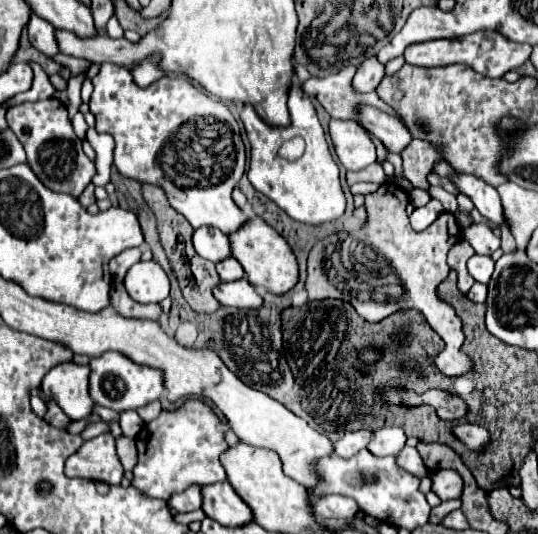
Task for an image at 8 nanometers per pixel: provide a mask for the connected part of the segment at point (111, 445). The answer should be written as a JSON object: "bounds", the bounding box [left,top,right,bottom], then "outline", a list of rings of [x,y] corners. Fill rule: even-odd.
{"bounds":[65,433,123,485],"outline":[[[105,433],[85,441],[85,445],[67,459],[65,475],[119,485],[123,477],[123,465],[117,457],[113,435]]]}

